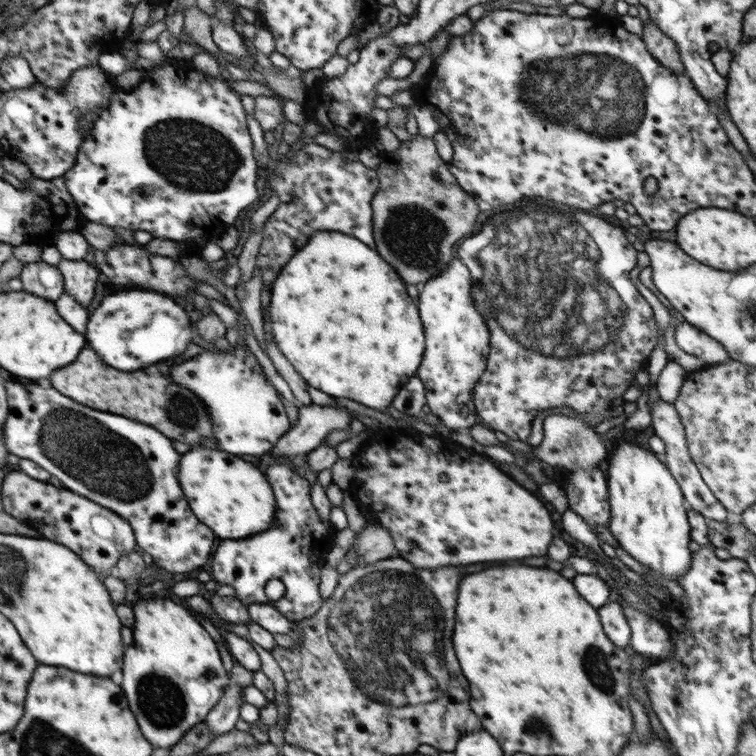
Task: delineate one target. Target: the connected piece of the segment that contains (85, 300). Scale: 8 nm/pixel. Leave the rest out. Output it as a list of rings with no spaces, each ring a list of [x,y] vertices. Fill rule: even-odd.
[[[62,259],[57,267],[64,278],[64,292],[74,297],[83,307],[87,307],[94,298],[99,276],[97,265],[85,260]]]

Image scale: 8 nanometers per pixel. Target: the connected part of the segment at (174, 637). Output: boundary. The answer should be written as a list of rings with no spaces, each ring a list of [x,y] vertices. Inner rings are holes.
[[[140,600],[134,606],[134,642],[126,648],[124,654],[122,690],[128,698],[128,708],[132,710],[140,732],[155,748],[170,748],[180,742],[188,730],[205,720],[230,684],[216,641],[198,622],[194,613],[190,612],[170,600]]]

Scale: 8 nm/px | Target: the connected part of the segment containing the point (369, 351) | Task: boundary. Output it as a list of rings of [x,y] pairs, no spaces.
[[[316,232],[316,234],[312,234],[308,244],[290,258],[290,262],[284,266],[280,278],[272,284],[270,318],[272,318],[272,332],[274,332],[274,340],[276,340],[278,348],[284,352],[284,356],[292,362],[292,366],[300,372],[300,376],[312,388],[318,388],[318,390],[334,396],[334,398],[350,398],[350,400],[362,402],[362,404],[386,414],[389,414],[388,406],[390,406],[392,398],[396,396],[396,392],[400,390],[400,386],[404,386],[408,382],[408,378],[416,374],[416,368],[420,366],[422,352],[424,352],[424,328],[422,328],[422,322],[418,316],[418,306],[408,296],[404,282],[400,286],[400,276],[370,246],[366,246],[360,240],[350,238],[346,234],[338,234],[338,232]]]

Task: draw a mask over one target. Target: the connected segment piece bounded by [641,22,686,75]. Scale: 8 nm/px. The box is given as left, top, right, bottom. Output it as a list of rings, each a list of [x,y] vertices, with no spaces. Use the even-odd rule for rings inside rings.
[[[652,22],[644,24],[641,40],[663,68],[674,71],[673,74],[676,75],[686,74],[677,44],[667,38]]]

